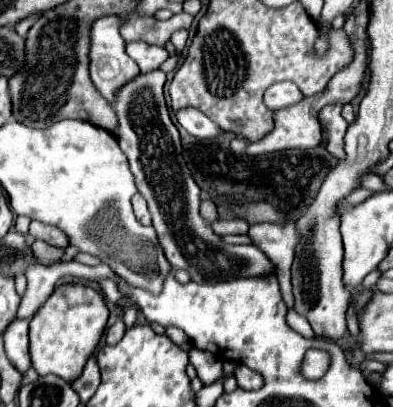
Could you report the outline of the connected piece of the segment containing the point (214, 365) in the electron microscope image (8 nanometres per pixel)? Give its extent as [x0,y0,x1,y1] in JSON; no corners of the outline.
[189,348,223,386]

